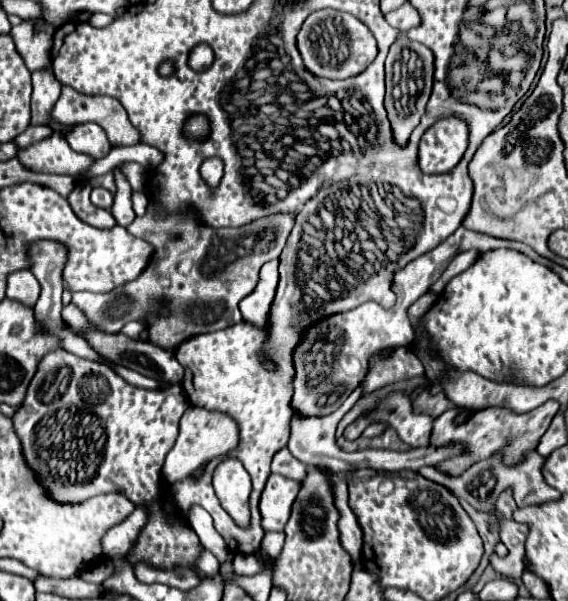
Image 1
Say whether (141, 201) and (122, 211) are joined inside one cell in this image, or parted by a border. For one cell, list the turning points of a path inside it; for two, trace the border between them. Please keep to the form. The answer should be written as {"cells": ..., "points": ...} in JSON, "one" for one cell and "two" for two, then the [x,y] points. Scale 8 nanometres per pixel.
{"cells":"two","points":[[133,190],[133,193],[131,194],[131,202],[136,217]]}

